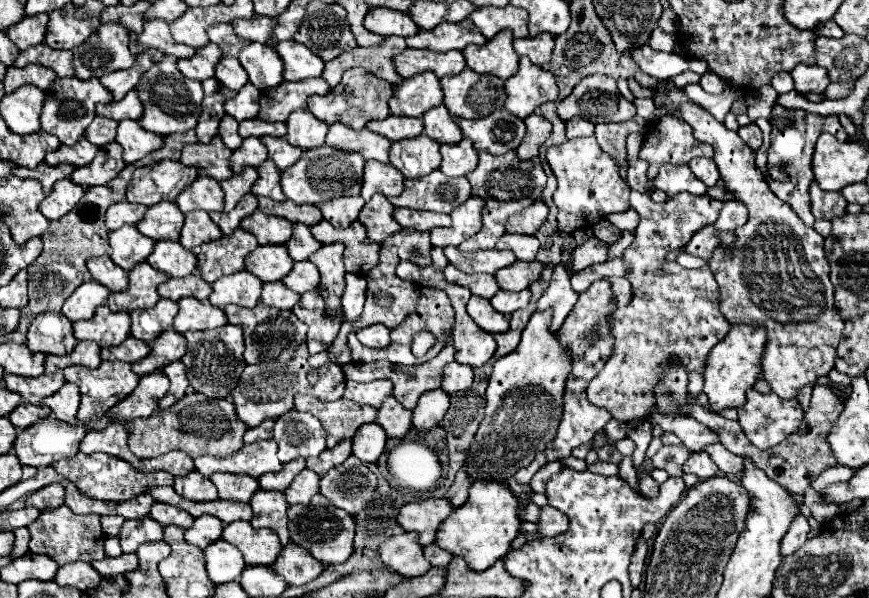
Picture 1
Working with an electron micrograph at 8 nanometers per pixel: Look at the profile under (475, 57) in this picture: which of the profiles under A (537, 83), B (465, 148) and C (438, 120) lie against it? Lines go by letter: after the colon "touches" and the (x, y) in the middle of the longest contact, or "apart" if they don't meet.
A: touches (515, 71)
B: apart
C: apart

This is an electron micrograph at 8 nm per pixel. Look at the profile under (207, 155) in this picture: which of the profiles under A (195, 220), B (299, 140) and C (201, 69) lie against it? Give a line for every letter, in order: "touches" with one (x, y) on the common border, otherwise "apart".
A: apart
B: apart
C: apart

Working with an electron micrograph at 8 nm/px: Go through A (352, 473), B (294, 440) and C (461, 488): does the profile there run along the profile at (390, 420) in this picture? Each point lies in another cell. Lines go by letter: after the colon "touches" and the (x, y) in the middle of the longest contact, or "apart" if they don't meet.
A: apart
B: apart
C: apart

